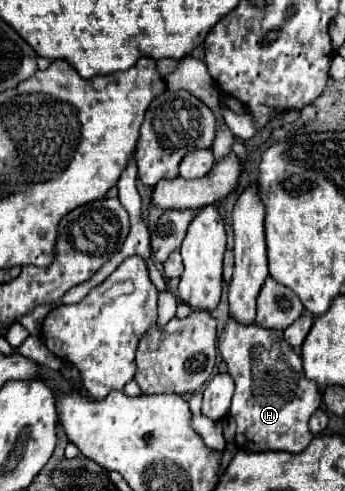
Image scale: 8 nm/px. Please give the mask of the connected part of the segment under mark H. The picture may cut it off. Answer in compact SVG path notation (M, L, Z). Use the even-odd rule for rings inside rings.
M228 317L224 331L218 337L218 349L220 349L222 359L228 365L230 377L236 383L236 393L232 397L230 415L238 423L238 429L236 429L238 447L244 451L288 451L288 453L304 451L314 439L314 435L308 429L308 419L320 407L322 395L316 383L306 381L300 355L296 355L294 349L284 341L282 331L264 329L264 327L258 327L256 323L244 325Z

